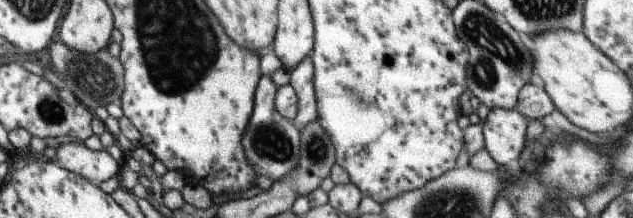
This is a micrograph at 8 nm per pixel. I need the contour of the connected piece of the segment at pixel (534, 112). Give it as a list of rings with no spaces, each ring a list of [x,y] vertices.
[[[526,83],[519,90],[513,109],[524,118],[540,119],[555,108],[542,87]]]

